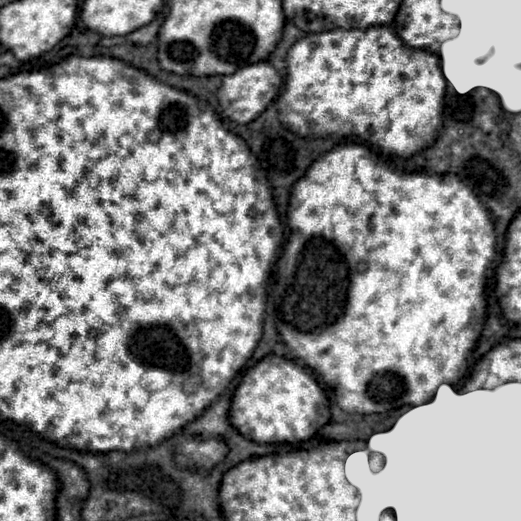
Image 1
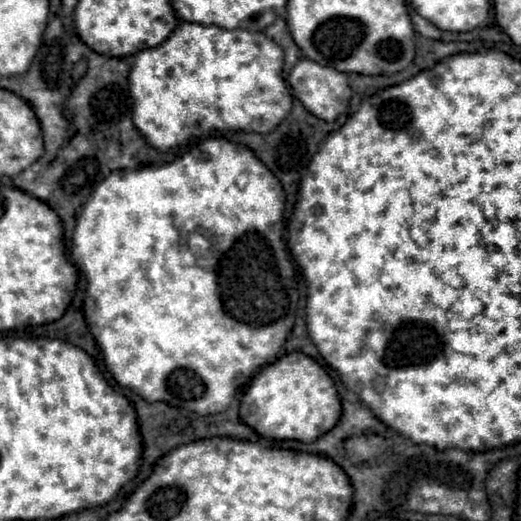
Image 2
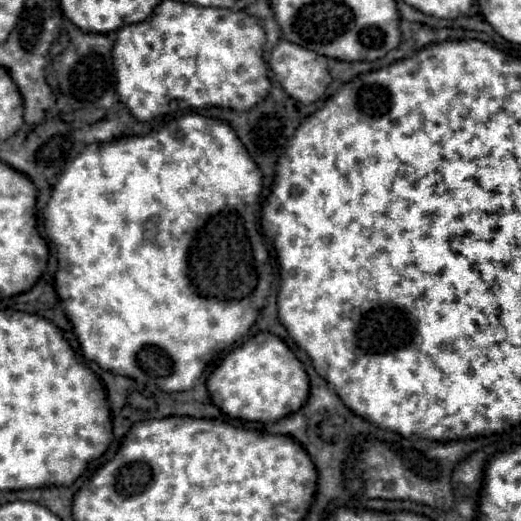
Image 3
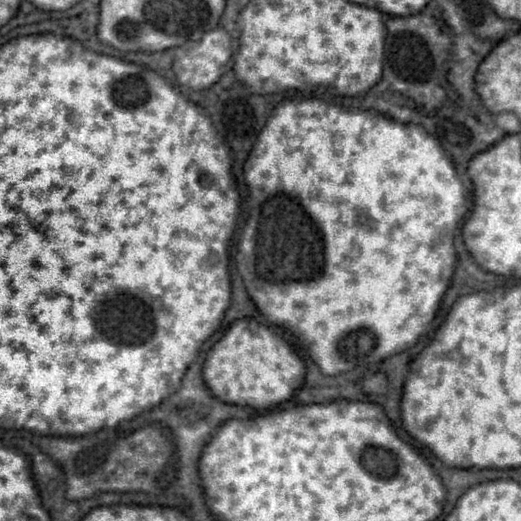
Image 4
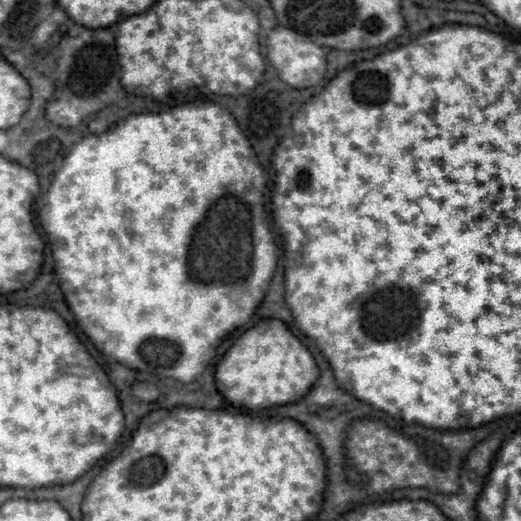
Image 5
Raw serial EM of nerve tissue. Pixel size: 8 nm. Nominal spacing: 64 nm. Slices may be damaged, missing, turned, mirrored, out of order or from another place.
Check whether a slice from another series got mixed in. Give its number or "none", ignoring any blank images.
none

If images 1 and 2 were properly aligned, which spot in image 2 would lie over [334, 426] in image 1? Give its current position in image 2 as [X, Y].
[234, 425]

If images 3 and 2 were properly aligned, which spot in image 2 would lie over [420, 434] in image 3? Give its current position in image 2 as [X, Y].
[456, 445]

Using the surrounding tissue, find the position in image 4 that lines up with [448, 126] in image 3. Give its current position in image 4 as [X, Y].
[57, 122]

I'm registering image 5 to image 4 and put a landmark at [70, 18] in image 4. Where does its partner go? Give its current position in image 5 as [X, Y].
[425, 12]

